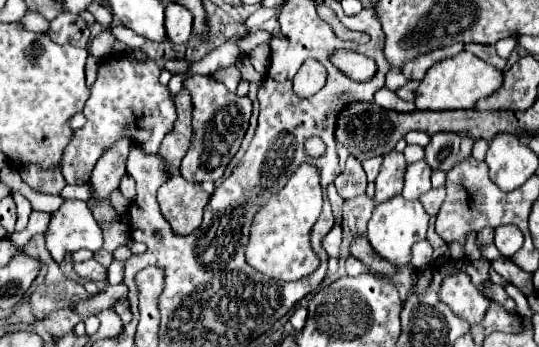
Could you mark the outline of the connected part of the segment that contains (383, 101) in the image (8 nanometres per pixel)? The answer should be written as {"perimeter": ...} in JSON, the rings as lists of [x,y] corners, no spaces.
{"perimeter":[[[382,87],[382,89],[378,89],[378,91],[374,93],[374,101],[376,101],[380,107],[384,107],[384,109],[394,109],[394,111],[400,111],[400,113],[410,113],[410,111],[416,109],[414,105],[402,101],[394,91],[390,91],[390,89],[386,89],[386,87]]]}

